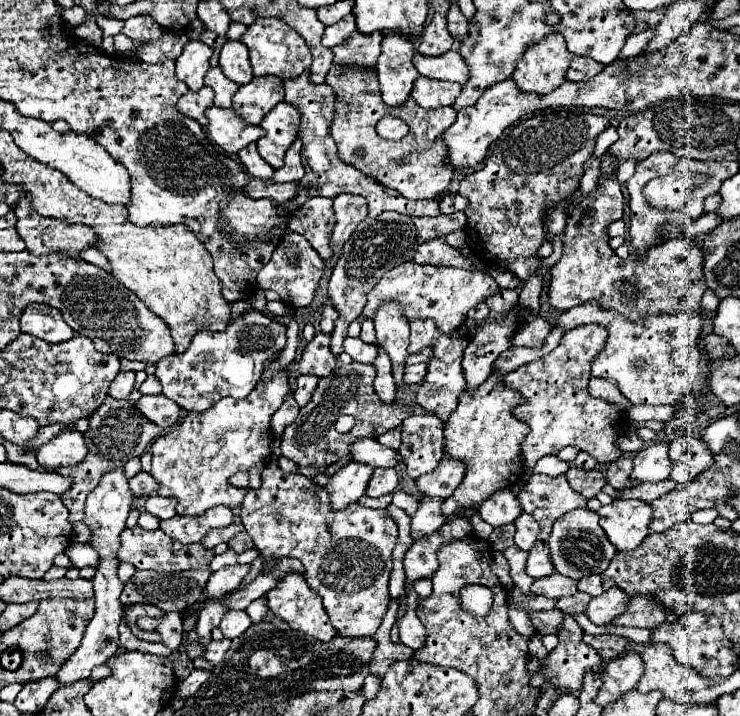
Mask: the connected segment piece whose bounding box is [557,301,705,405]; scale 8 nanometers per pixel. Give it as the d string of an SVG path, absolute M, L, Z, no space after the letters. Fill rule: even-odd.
M587 301L565 311L557 321L563 331L585 323L599 323L609 329L609 341L595 357L591 375L617 381L621 393L633 405L675 405L675 401L695 387L697 377L701 375L701 351L697 343L705 327L705 317L701 313L687 309L675 315L661 313L641 317L641 321L631 321L625 315L617 315L615 309L603 309L595 301ZM637 359L645 359L643 369L633 365Z

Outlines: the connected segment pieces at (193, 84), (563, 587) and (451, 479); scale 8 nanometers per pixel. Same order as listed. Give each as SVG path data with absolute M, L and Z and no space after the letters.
M189 41L177 59L177 77L187 83L191 91L199 91L203 87L203 77L209 71L209 59L213 49L209 49L201 41Z
M559 573L535 579L531 585L531 591L535 595L543 595L543 597L565 597L565 595L575 595L577 593L577 581L569 581L567 577L561 577Z
M443 453L441 463L431 473L425 473L417 479L417 487L423 495L447 499L453 495L453 491L457 489L457 485L463 479L463 475L465 475L465 465L461 461L449 457L447 453Z

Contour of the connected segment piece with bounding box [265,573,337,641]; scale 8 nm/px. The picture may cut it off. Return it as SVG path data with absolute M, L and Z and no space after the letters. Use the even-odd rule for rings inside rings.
M287 573L283 575L277 585L265 595L267 599L267 605L269 609L273 611L273 615L281 617L283 621L287 621L293 629L305 633L305 635L311 635L311 637L317 637L319 641L329 641L337 635L335 627L331 625L331 619L321 603L321 597L307 585L305 577L301 573Z

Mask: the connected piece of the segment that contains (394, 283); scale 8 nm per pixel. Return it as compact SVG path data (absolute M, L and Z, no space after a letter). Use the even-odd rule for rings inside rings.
M407 261L405 265L399 265L385 273L375 289L367 295L367 305L363 317L373 319L377 309L381 307L381 301L397 299L407 315L409 321L413 319L433 319L437 327L443 333L451 333L453 329L459 329L463 321L467 319L467 311L485 297L493 295L497 291L497 283L493 277L485 271L467 271L467 269L433 269L433 265L417 265L415 261Z

